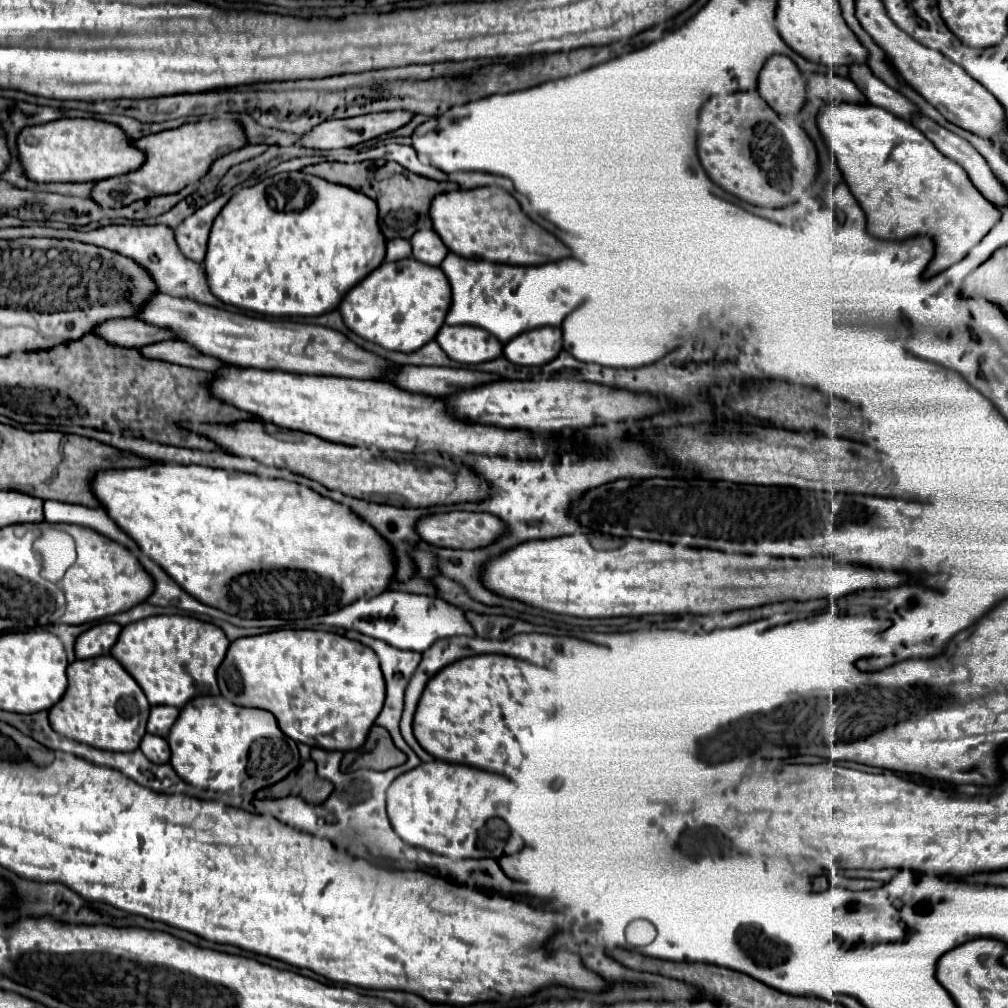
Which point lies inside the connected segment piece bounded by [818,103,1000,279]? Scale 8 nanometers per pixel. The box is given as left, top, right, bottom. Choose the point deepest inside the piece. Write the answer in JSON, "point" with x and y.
{"point":[906,187]}

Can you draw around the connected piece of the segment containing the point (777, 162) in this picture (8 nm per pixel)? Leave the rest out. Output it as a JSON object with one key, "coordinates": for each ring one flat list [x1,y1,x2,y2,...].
{"coordinates":[[756,91,714,95,700,111,698,125,698,157,708,177,724,191,738,199,780,209,796,203,800,193,806,193,818,173,818,165,804,163,806,151,794,151,782,131,782,119]]}

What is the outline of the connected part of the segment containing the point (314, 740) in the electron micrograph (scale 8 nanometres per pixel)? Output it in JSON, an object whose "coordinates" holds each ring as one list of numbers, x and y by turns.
{"coordinates":[[285,628,232,641,224,663,218,667,218,685,222,697,230,703,266,709,276,717,284,735,328,751,352,751,362,747,386,697,380,663,370,647,330,631,313,629]]}

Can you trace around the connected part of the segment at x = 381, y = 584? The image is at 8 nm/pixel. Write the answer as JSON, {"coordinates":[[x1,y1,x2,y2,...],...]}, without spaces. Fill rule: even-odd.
{"coordinates":[[166,463,166,465,152,465,142,469,122,469,122,471,100,471,96,479,92,481,92,489,102,503,102,507,108,511,108,515,140,545,140,549,154,559,184,591,188,591,192,597,202,601,204,605,216,607,224,613,244,617,244,619,264,619,264,617,280,617,280,619,306,619,306,617,318,617,326,613,334,613,338,609,344,609,346,605,358,601,358,599,372,599,380,595,396,573,396,559,394,549,386,539,380,539,364,519,356,519,348,507,342,503,336,503,314,489,298,483,290,483,284,479,264,479,258,475,248,475,240,471,224,471,224,469,212,469,202,465,178,465,178,463]]}

